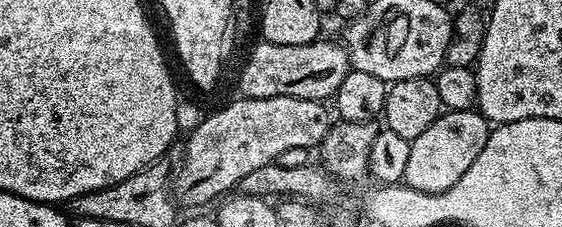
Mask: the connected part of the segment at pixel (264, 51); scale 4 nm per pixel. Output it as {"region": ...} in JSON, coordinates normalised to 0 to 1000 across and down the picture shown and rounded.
{"region":[[[564,167],[537,203],[495,203],[463,185],[441,247],[427,317],[427,388],[445,441],[459,432],[544,432],[584,449],[609,379],[609,344],[623,308],[619,225],[610,189]]]}

